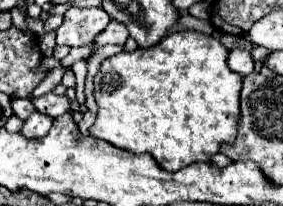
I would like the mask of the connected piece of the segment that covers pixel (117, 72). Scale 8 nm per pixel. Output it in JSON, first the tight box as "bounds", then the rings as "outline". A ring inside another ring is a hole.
{"bounds":[91,30,243,170],"outline":[[[185,30],[185,32],[173,32],[169,34],[165,40],[161,40],[157,46],[151,46],[147,50],[133,50],[133,52],[121,52],[121,54],[115,54],[107,60],[103,60],[101,64],[101,70],[99,74],[95,76],[95,100],[99,104],[99,114],[97,114],[97,120],[95,124],[91,126],[91,136],[99,138],[99,140],[105,140],[113,146],[121,146],[123,150],[133,150],[133,154],[151,154],[157,164],[163,168],[163,170],[181,170],[181,166],[189,166],[193,162],[211,162],[211,158],[219,152],[221,144],[223,142],[233,142],[235,134],[237,134],[237,122],[239,122],[239,116],[241,116],[241,110],[239,110],[239,94],[241,94],[241,82],[243,78],[233,72],[229,66],[227,66],[227,54],[229,50],[213,36],[207,36],[203,32],[195,32],[195,30]]]}

